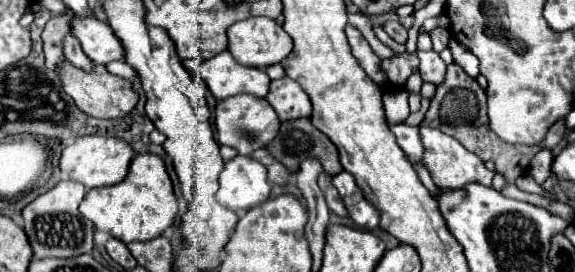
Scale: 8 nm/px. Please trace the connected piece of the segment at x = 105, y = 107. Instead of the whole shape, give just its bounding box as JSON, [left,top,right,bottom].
[58,61,138,119]

